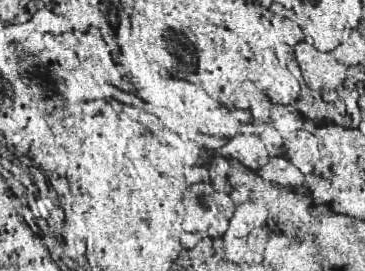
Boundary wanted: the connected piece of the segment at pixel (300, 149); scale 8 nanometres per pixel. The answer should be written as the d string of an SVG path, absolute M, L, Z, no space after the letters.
M299 132L297 136L285 140L285 150L287 150L287 158L301 168L305 174L311 172L313 164L319 160L321 152L319 152L319 142L313 134L309 132Z

